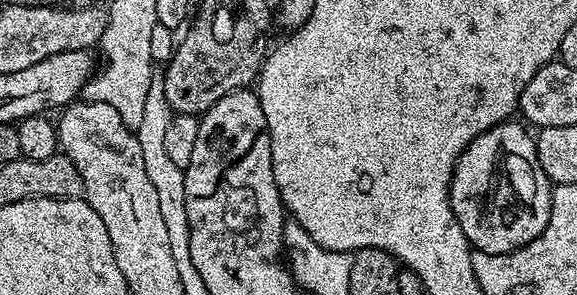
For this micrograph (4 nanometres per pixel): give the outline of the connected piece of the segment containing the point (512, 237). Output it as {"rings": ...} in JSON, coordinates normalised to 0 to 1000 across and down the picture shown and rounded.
{"rings":[[[891,414],[832,451],[794,532],[780,617],[783,722],[804,776],[804,803],[821,851],[847,864],[872,864],[915,831],[943,790],[953,746],[957,624],[932,576],[927,461],[903,414]]]}

